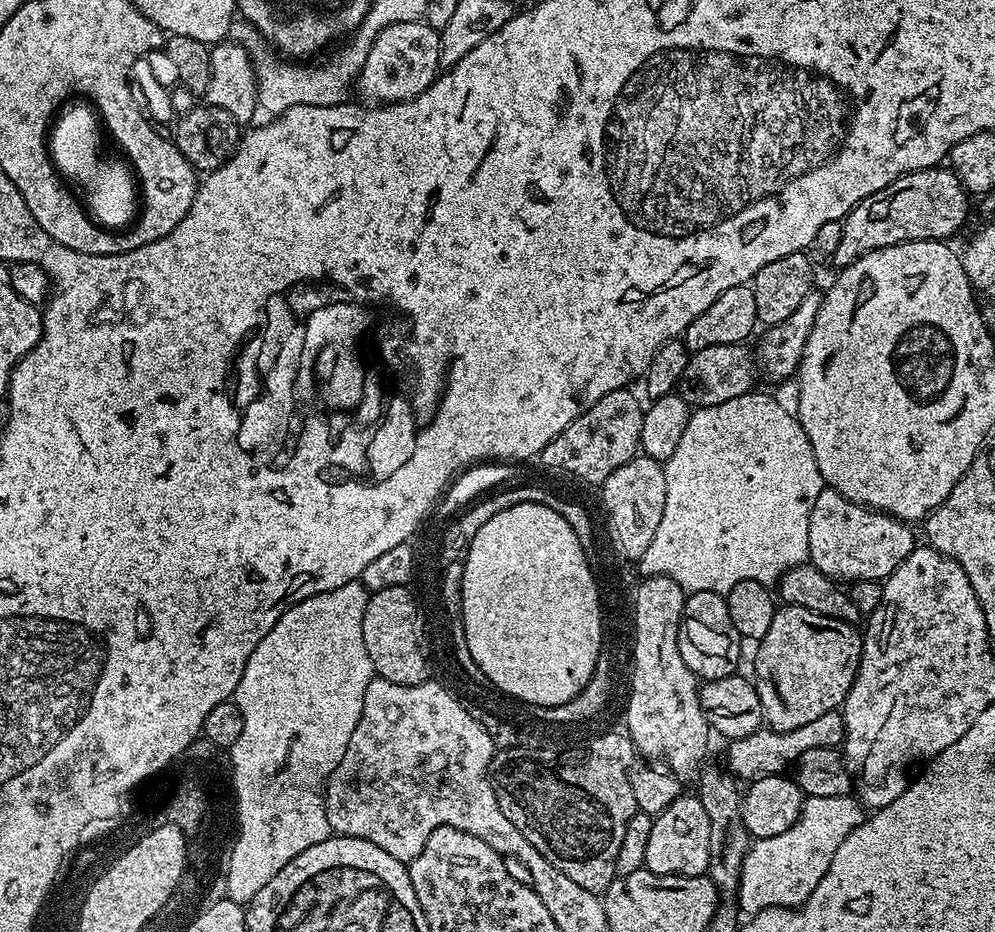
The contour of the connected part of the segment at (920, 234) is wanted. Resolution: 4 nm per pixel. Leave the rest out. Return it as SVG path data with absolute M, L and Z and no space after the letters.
M951 167L923 168L906 174L852 207L842 221L842 242L838 242L838 250L830 257L831 263L842 269L853 264L857 256L907 240L951 241L968 216L968 199L968 189Z

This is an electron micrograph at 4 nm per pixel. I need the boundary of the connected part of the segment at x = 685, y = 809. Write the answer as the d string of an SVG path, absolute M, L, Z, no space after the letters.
M682 794L662 814L655 817L650 830L650 842L646 846L645 868L654 874L663 876L703 876L708 871L710 862L710 818L706 818L706 809L702 806L700 797L695 794Z

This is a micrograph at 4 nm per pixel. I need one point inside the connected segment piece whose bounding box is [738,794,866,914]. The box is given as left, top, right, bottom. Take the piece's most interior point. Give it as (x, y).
(781, 872)

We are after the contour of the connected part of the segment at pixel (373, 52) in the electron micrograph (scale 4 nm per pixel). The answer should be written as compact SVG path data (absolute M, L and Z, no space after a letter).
M423 20L398 22L394 26L386 26L386 30L382 30L378 34L378 38L370 46L368 57L366 58L366 66L362 66L362 70L360 71L358 89L360 88L362 95L368 96L372 92L373 84L384 95L381 97L387 98L389 101L413 100L415 96L425 92L436 81L436 77L440 71L439 31L431 28Z

